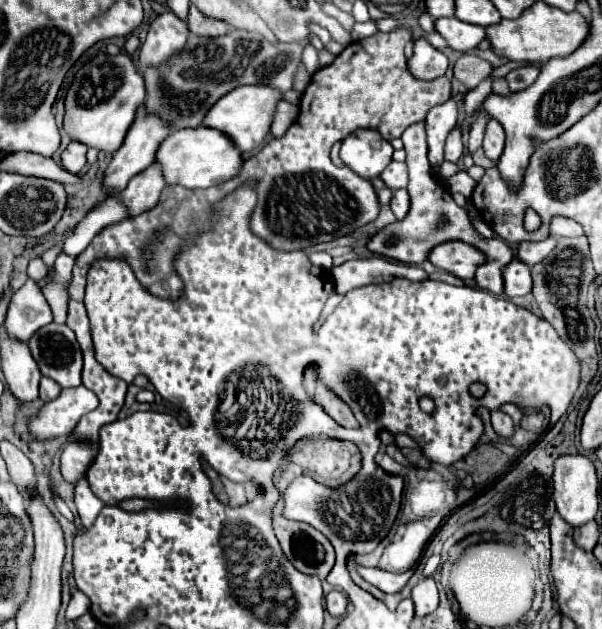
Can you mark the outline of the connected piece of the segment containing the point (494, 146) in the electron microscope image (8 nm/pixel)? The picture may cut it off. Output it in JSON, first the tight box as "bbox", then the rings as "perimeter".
{"bbox":[484,118,504,162],"perimeter":[[[490,118],[486,124],[486,134],[484,134],[484,152],[488,158],[498,162],[502,150],[504,150],[504,128],[498,120]]]}

